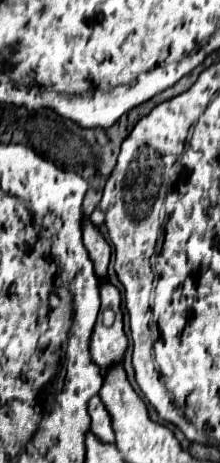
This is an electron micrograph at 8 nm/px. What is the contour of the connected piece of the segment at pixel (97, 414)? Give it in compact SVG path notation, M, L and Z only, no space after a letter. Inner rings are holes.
M97 395L89 401L89 415L91 415L91 431L101 441L113 443L115 435L113 435L113 429L111 429L111 419L109 419L109 413L105 411L105 407L103 407L103 403Z

